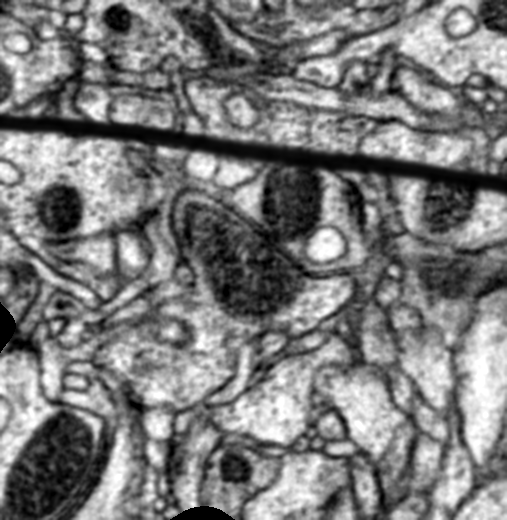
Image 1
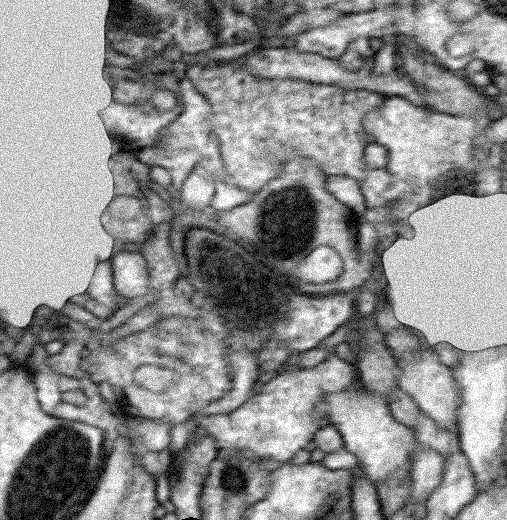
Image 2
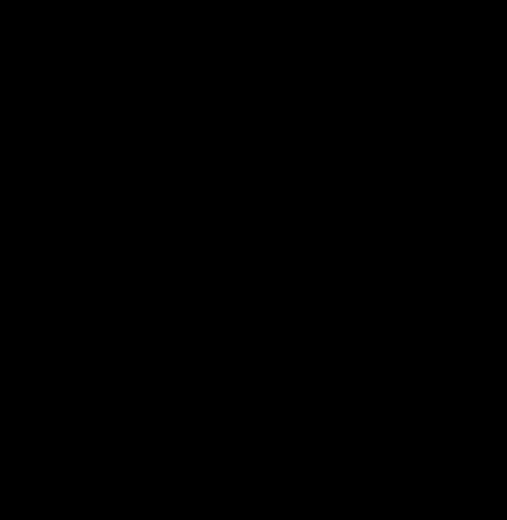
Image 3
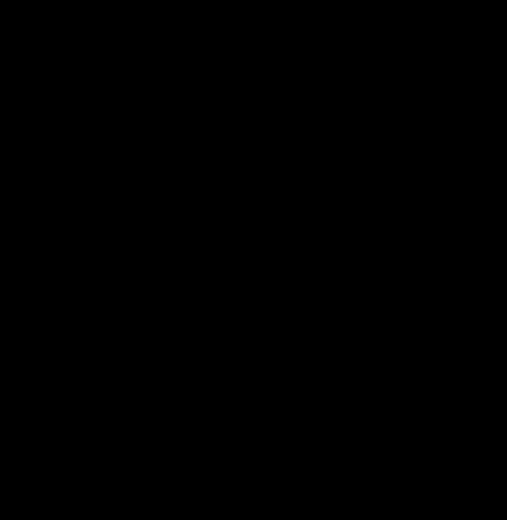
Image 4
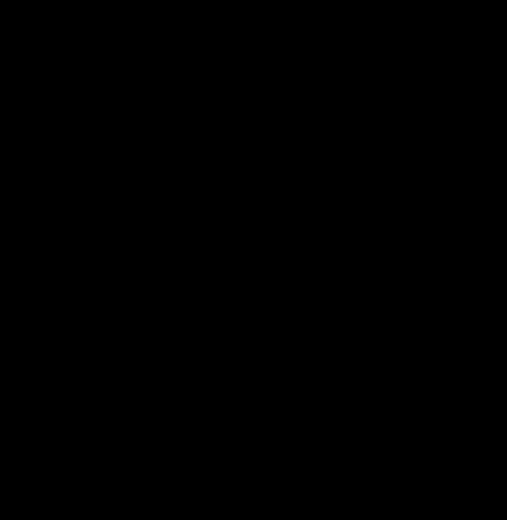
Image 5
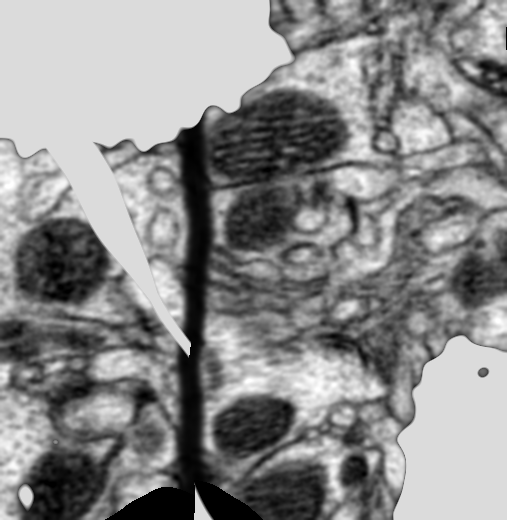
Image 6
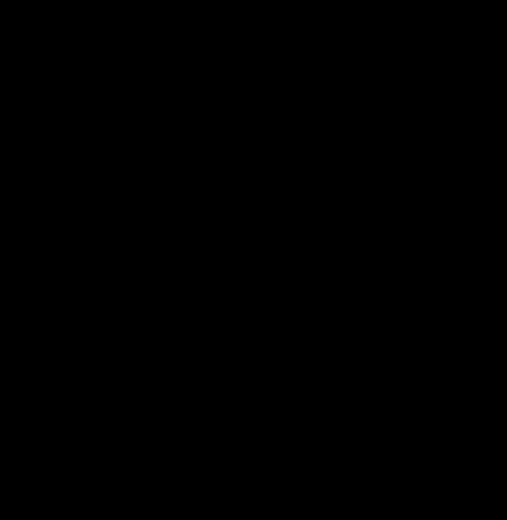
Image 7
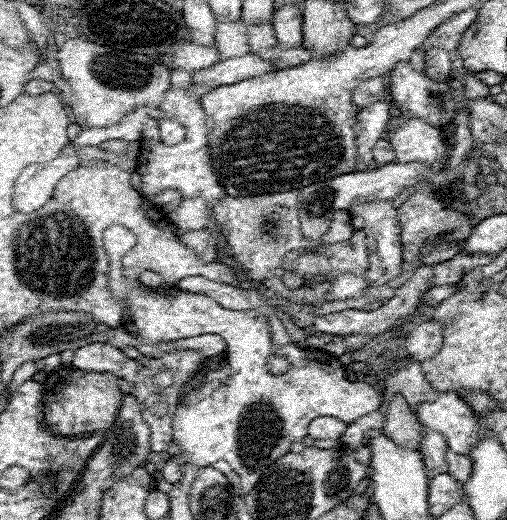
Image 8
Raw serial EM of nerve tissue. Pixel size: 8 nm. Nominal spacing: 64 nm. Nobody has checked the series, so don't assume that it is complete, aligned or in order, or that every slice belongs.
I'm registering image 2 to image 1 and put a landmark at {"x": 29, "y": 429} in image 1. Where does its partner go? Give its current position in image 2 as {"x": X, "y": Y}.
{"x": 28, "y": 441}

